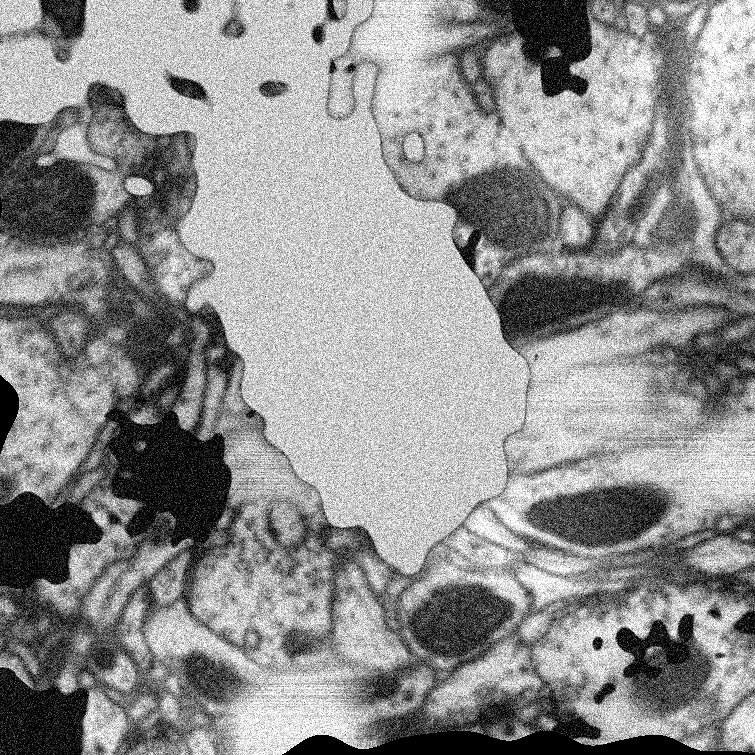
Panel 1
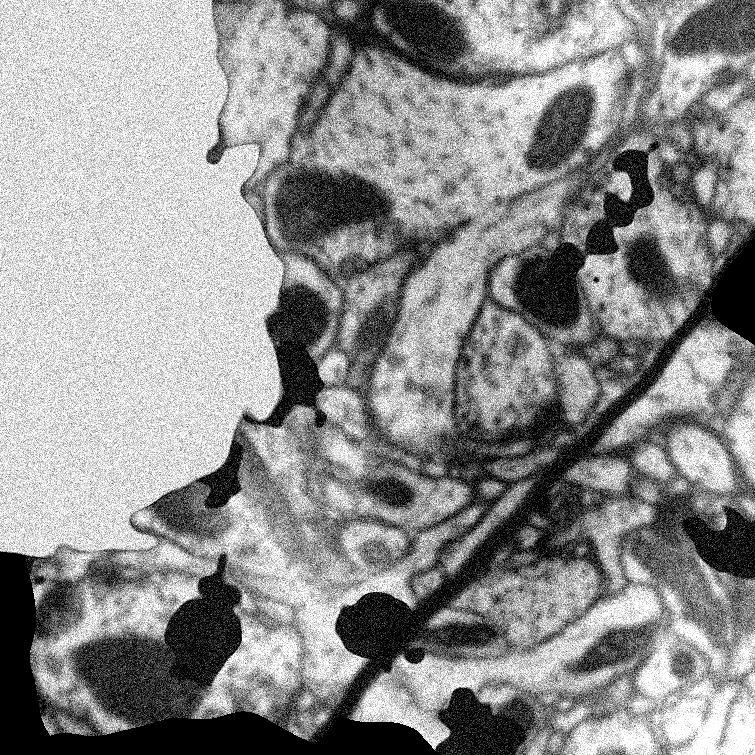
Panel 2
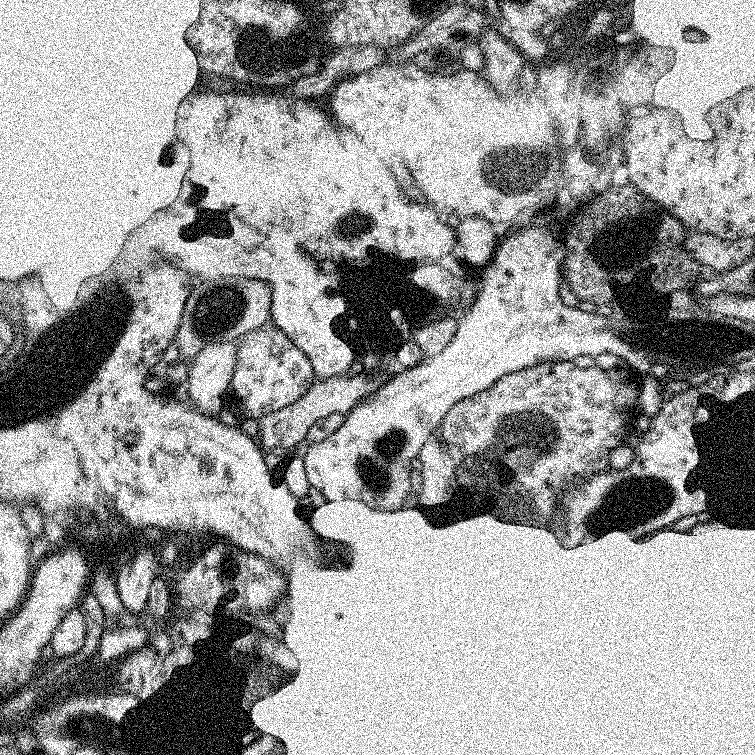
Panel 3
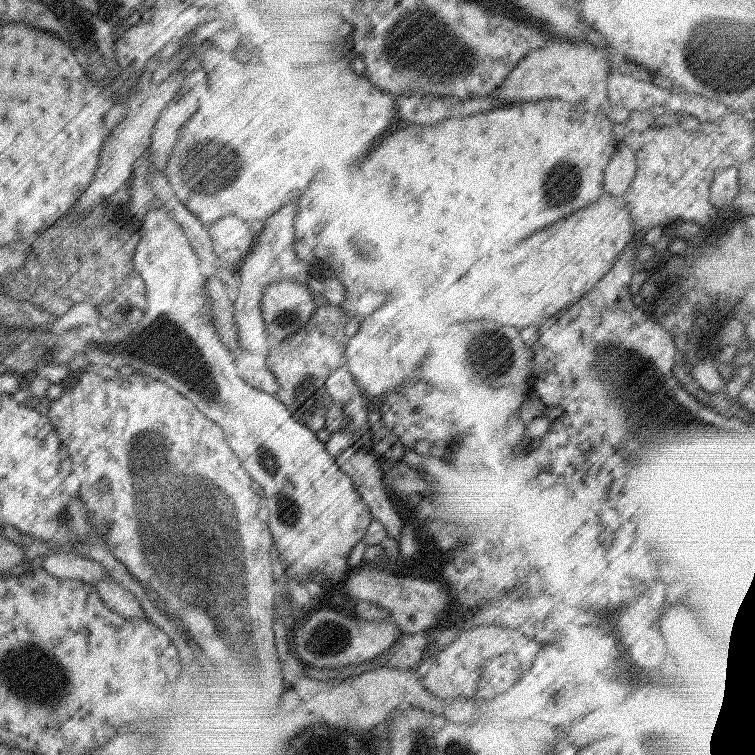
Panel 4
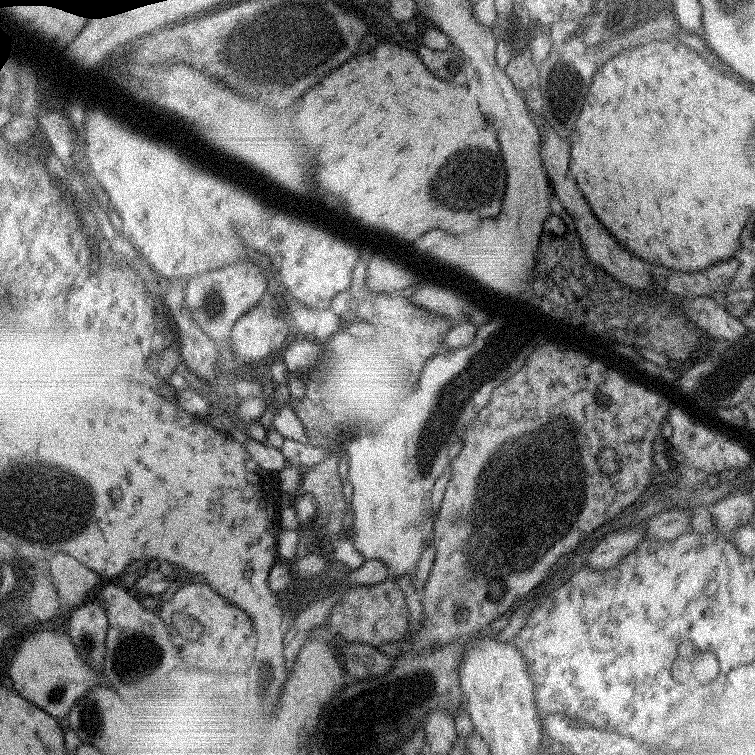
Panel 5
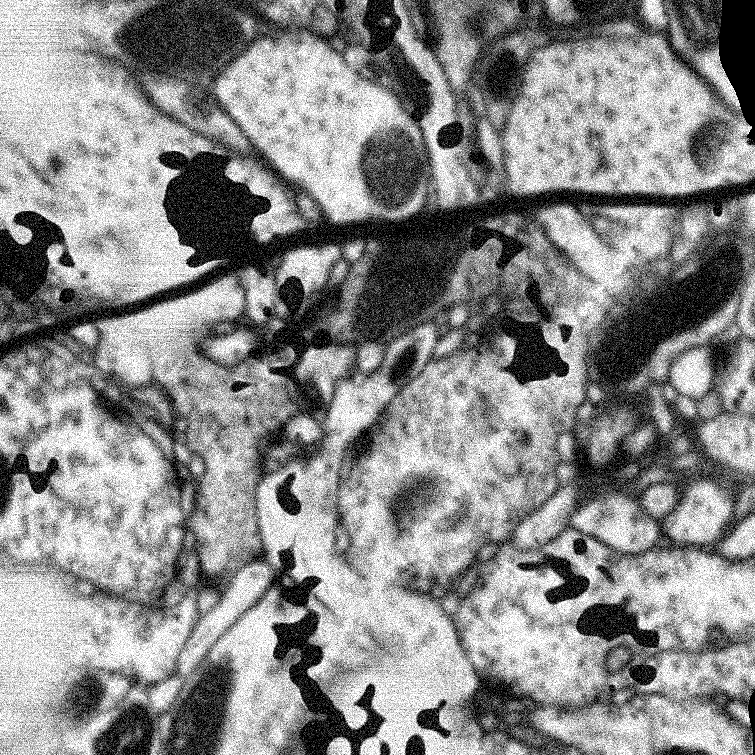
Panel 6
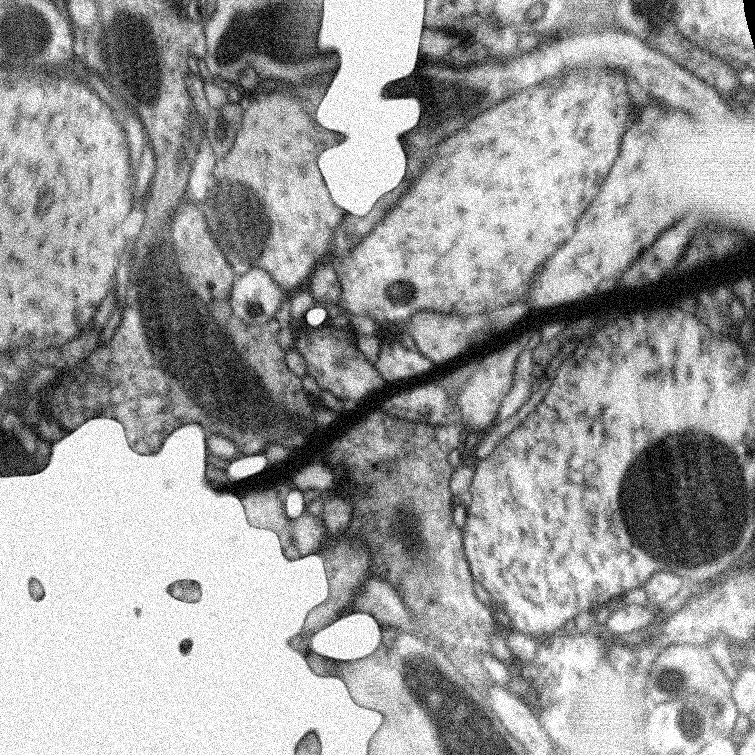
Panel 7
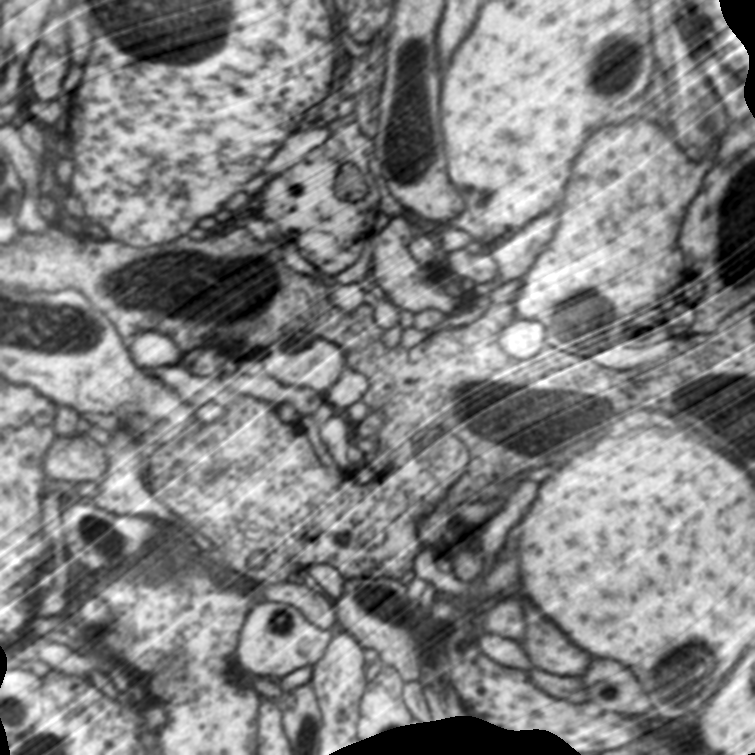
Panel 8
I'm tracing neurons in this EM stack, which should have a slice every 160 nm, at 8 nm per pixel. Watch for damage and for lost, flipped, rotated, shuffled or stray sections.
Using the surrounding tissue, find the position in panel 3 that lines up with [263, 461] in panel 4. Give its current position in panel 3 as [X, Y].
[412, 434]

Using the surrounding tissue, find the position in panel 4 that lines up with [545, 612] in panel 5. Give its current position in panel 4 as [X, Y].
[153, 633]

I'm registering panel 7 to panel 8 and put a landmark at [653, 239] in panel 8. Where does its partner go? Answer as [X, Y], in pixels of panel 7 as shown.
[302, 124]

